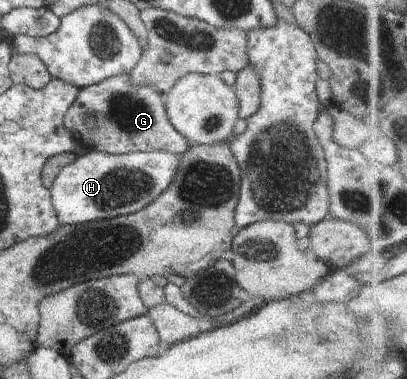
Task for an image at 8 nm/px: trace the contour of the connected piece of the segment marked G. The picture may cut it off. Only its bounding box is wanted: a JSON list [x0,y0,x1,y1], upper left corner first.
[64,74,191,154]

